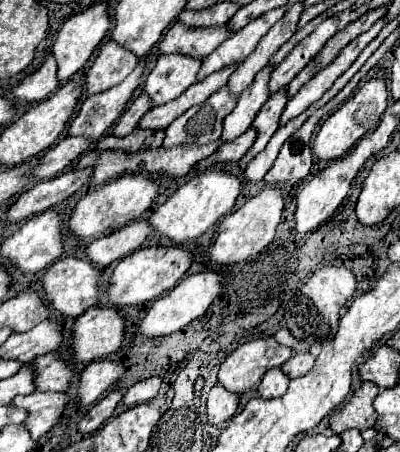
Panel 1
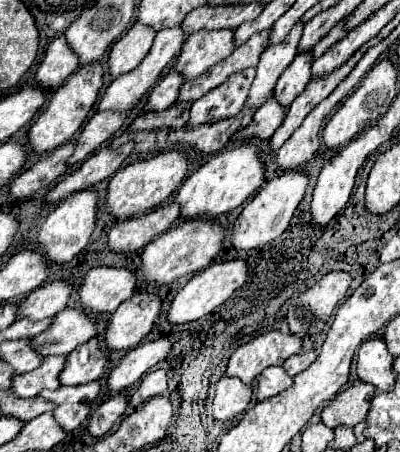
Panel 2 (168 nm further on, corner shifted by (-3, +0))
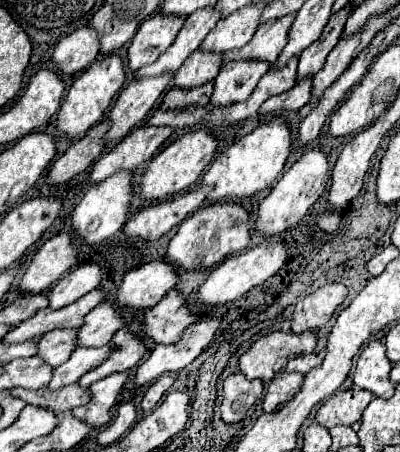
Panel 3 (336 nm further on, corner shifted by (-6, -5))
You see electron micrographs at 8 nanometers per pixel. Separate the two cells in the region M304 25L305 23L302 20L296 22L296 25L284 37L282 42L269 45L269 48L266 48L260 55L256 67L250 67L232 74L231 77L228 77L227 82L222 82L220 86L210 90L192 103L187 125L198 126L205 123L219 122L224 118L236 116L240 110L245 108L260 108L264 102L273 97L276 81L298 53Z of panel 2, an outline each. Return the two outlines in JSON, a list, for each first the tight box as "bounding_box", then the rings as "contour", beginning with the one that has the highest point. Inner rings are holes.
[{"bounding_box":[246,20,304,108],"contour":[[[302,20],[296,22],[282,42],[269,45],[269,48],[262,52],[255,67],[255,79],[246,99],[246,108],[260,108],[273,97],[276,81],[298,53],[304,25]]]},{"bounding_box":[187,67,255,126],"contour":[[[255,67],[240,70],[227,82],[210,90],[192,103],[187,125],[198,126],[231,118],[245,109],[250,87],[255,79]]]}]

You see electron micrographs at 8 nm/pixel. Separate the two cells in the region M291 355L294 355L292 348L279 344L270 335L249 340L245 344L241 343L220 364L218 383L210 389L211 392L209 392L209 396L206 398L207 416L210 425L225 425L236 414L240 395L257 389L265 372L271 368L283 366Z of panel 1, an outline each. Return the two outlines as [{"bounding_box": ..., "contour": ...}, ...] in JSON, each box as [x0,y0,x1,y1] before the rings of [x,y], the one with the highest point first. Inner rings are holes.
[{"bounding_box":[218,335,294,395],"contour":[[[270,335],[261,338],[252,339],[241,343],[239,347],[231,352],[220,364],[218,372],[218,384],[225,387],[232,394],[243,395],[257,389],[261,381],[261,377],[271,368],[280,367],[294,355],[292,348],[278,343],[278,341]]]},{"bounding_box":[206,384,240,425],"contour":[[[216,384],[210,389],[206,400],[207,416],[210,425],[222,425],[227,423],[237,412],[240,395],[228,392],[221,384]]]}]

